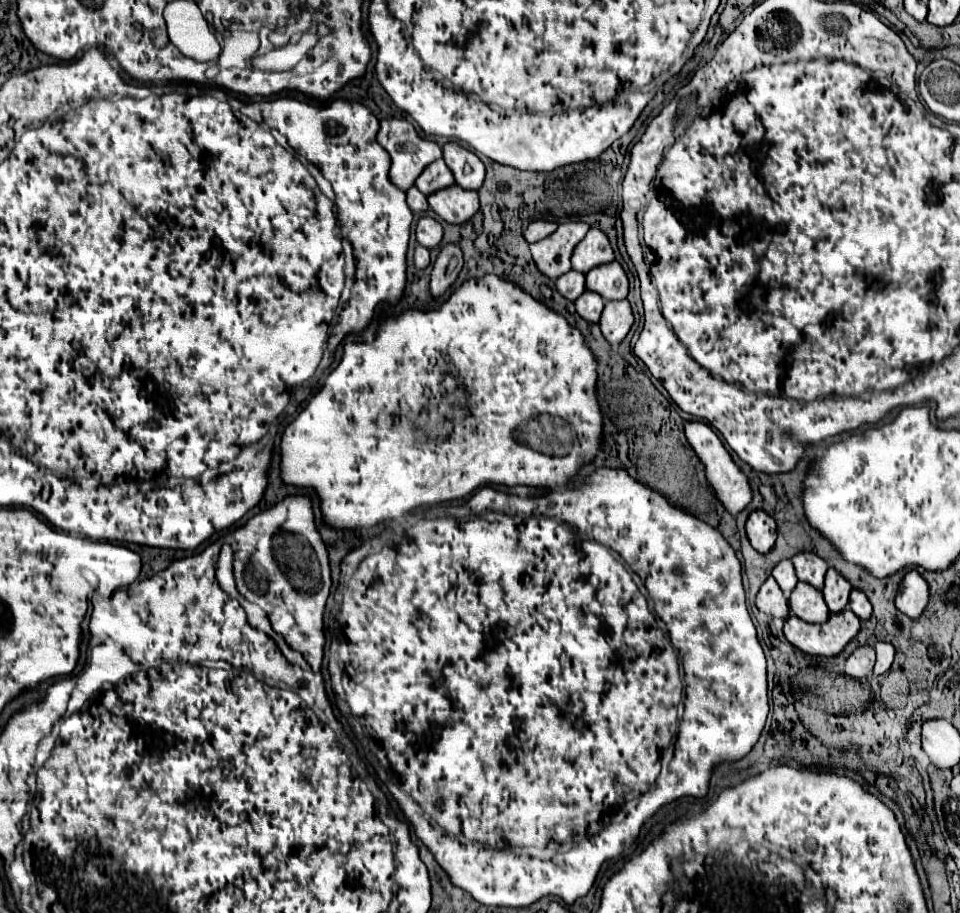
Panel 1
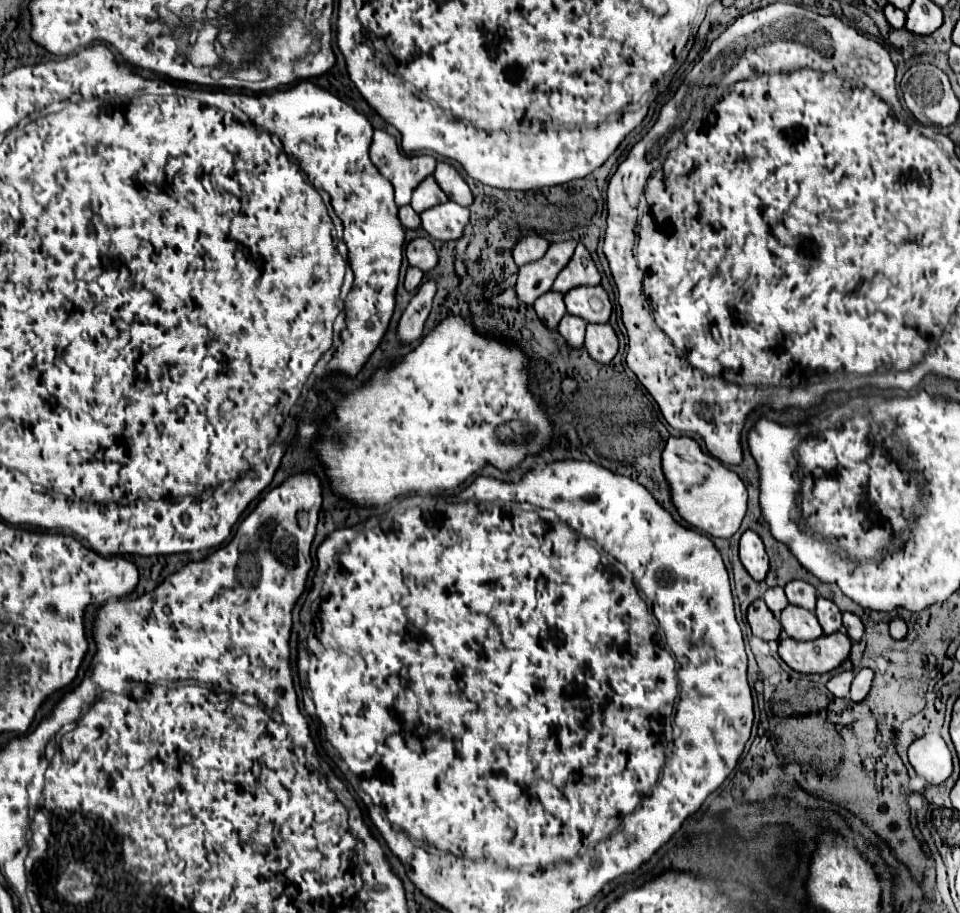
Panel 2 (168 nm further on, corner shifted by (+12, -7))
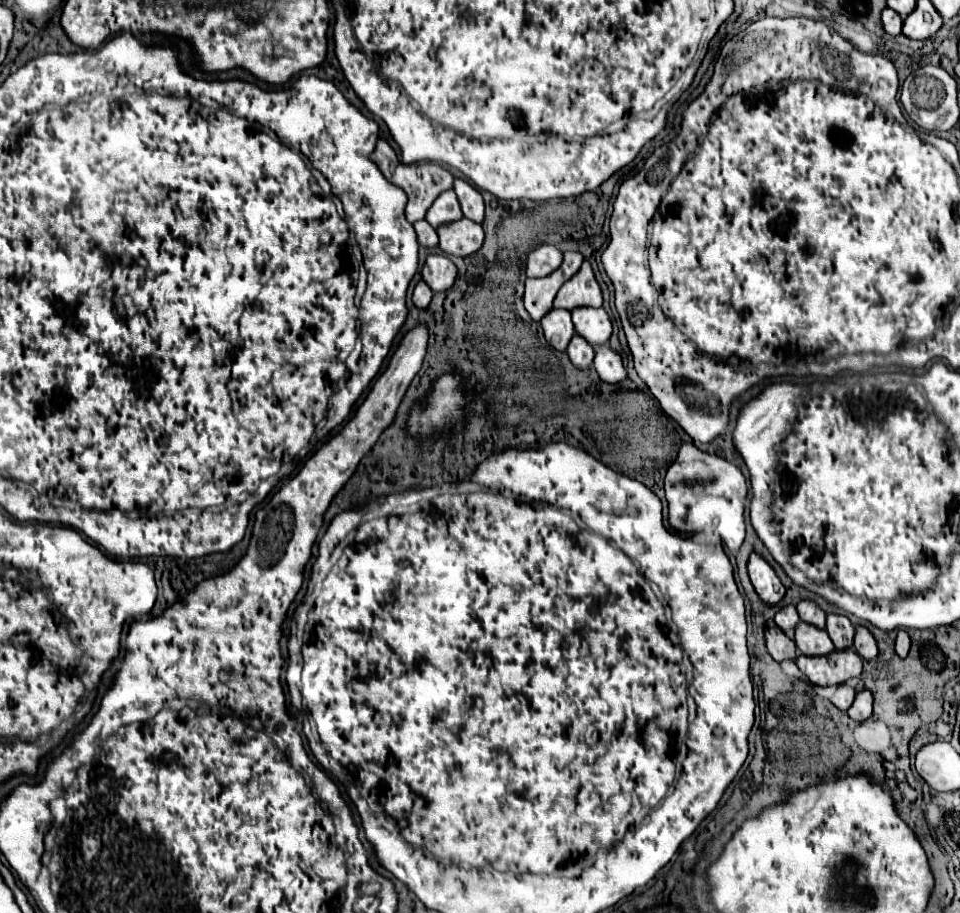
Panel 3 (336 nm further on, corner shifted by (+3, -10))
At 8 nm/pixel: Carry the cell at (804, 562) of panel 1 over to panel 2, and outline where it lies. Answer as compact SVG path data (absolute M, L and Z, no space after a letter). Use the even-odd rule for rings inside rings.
M794 580L794 582L788 582L784 590L786 590L786 596L788 596L790 604L814 612L818 592L816 592L816 588L812 584L802 582L802 580Z

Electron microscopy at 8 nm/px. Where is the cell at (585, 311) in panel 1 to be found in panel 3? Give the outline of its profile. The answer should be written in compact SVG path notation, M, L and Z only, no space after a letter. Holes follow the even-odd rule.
M573 335L573 339L569 341L569 347L567 347L567 355L569 359L573 361L575 367L579 369L589 369L591 363L593 363L593 347L589 345L587 339L583 339L581 335Z

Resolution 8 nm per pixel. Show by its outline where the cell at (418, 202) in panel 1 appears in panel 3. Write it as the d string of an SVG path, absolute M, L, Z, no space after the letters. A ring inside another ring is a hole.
M425 219L415 221L415 223L413 223L413 227L415 227L417 239L419 239L419 243L421 243L421 245L427 245L427 247L437 245L437 233L435 233L435 229L433 229Z

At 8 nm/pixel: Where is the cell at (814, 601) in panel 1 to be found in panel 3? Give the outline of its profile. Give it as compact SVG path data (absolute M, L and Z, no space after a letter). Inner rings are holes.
M801 621L797 627L795 627L795 645L799 649L799 653L803 655L827 655L831 653L835 647L833 647L833 641L829 639L827 631L825 629L819 629L815 625L809 625L805 621Z

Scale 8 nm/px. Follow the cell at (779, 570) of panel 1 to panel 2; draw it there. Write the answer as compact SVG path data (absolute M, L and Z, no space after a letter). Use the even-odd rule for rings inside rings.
M776 586L776 588L770 588L766 594L764 594L764 602L768 604L768 608L774 612L774 616L778 618L778 614L788 606L786 602L786 594L784 594L784 588Z

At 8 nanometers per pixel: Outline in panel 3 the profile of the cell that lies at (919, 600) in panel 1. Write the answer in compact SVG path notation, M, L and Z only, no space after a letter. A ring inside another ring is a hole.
M901 629L901 631L897 633L897 643L895 643L895 651L897 651L897 655L899 655L899 657L907 657L909 647L911 647L911 639L909 639L907 631Z

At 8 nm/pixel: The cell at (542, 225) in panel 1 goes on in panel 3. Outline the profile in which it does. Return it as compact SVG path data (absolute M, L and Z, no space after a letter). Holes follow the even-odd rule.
M541 245L529 253L527 277L543 277L553 273L563 261L563 253L553 245Z

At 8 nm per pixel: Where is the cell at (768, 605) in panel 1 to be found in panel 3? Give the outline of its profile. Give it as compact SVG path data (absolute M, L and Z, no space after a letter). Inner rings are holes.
M769 619L767 625L765 625L765 643L767 643L769 655L771 655L775 661L795 659L795 657L797 657L795 641L793 641L783 629L779 629L779 625L775 625L773 619Z

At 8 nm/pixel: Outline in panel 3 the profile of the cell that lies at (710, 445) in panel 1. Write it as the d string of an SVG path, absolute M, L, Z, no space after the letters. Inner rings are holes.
M693 443L679 449L677 459L665 475L665 495L669 503L669 523L683 533L717 531L731 553L737 553L745 539L747 481L729 461L699 451Z

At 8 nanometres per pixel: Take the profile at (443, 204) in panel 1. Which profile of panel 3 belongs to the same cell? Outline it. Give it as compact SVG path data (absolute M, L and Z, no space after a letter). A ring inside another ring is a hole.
M467 217L437 227L441 251L457 257L467 257L483 245L483 227Z

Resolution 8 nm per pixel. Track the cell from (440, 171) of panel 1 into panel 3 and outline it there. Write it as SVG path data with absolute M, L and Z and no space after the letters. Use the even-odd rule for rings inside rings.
M447 189L447 191L443 191L443 193L433 201L433 205L429 207L425 219L427 219L433 227L437 227L437 225L443 225L443 223L457 221L457 219L461 219L461 217L463 217L463 213L461 213L457 195L455 195L453 189Z

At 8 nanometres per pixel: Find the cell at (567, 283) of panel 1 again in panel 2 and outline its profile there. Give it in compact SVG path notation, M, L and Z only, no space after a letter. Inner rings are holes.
M546 292L542 298L538 298L538 302L534 302L534 312L538 314L538 318L550 328L556 330L562 316L566 314L566 306L562 302L562 294L558 292Z

